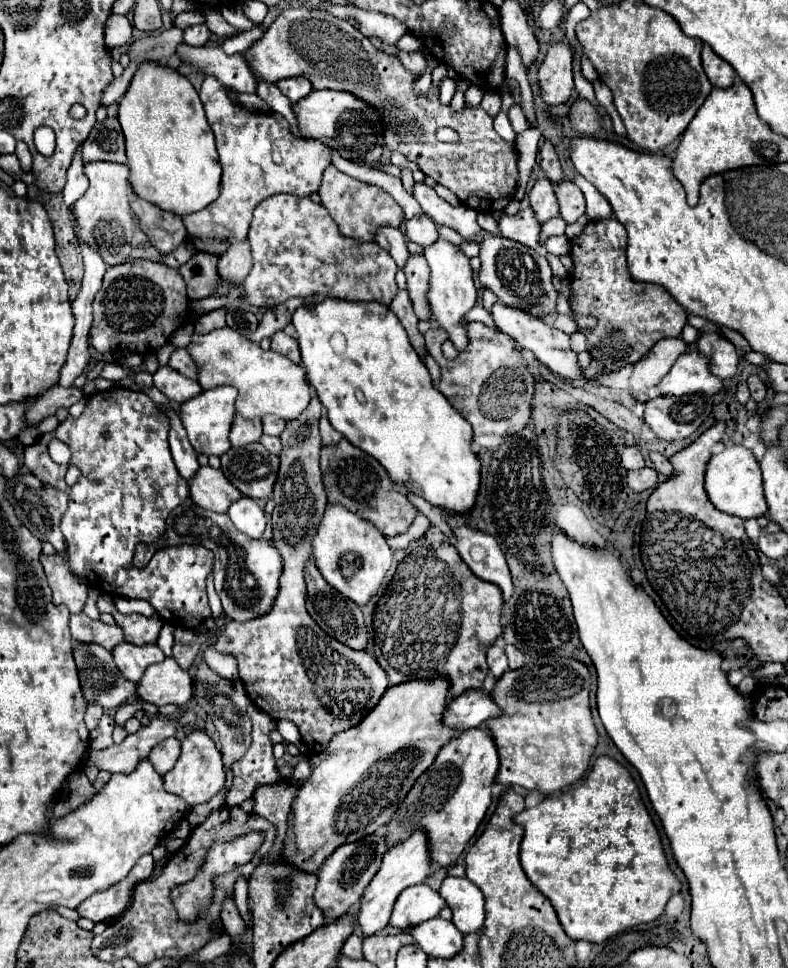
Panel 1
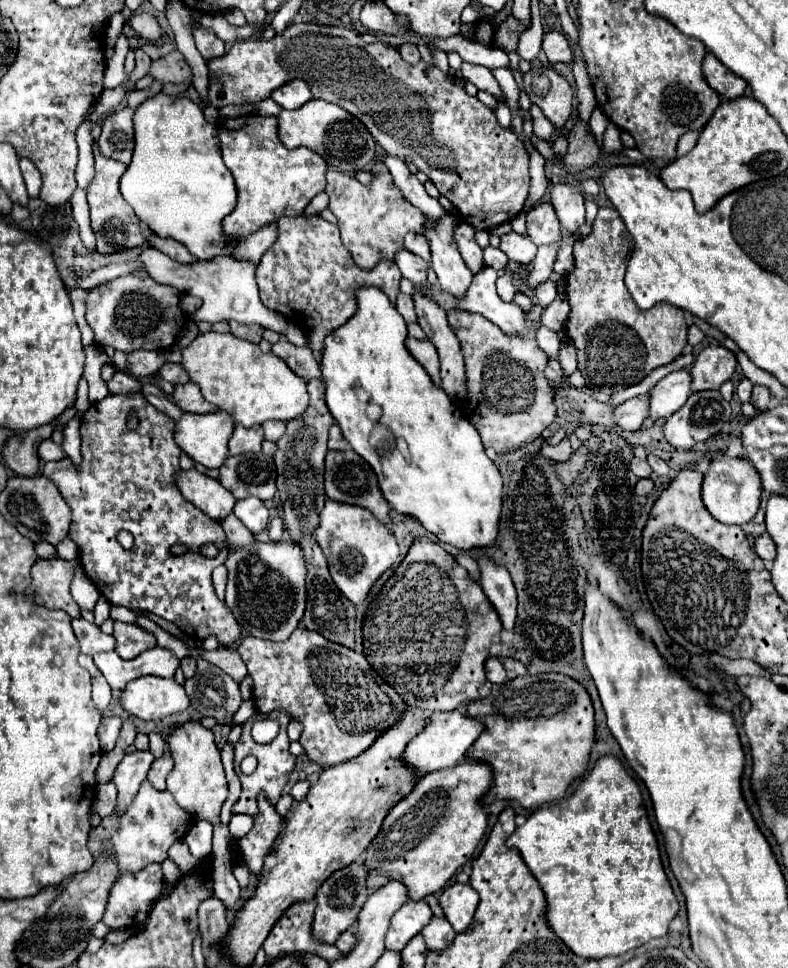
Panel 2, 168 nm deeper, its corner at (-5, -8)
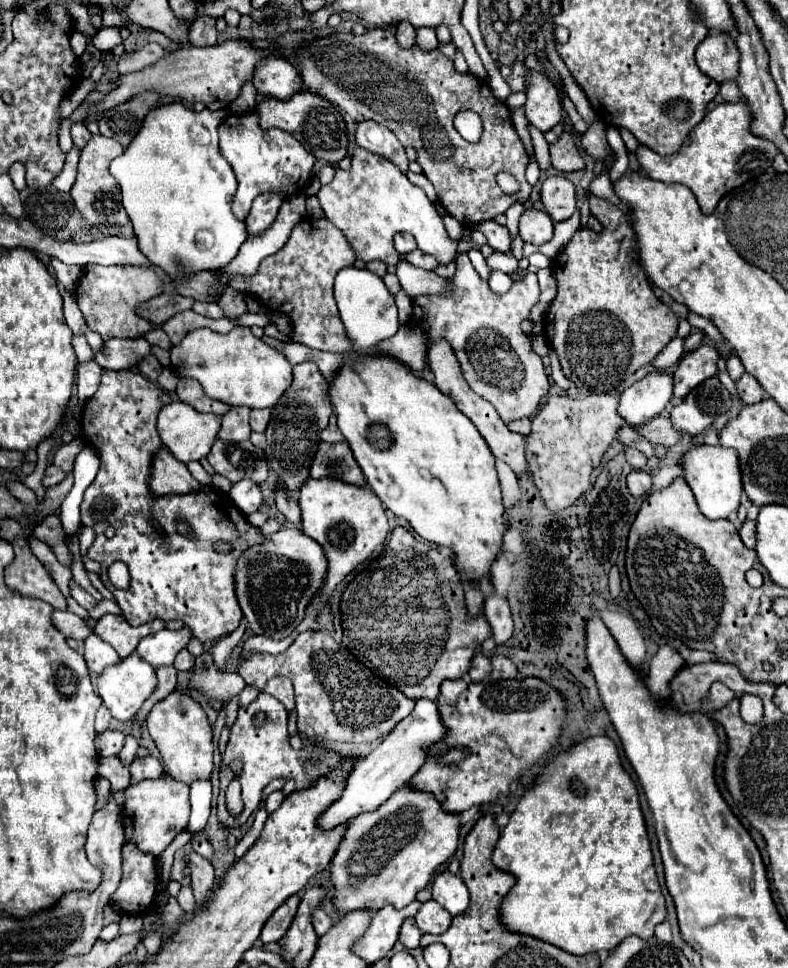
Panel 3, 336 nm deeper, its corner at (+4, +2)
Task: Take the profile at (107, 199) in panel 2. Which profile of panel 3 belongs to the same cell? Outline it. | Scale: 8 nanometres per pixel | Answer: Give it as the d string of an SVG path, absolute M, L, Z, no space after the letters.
M94 114L92 118L88 116L84 120L86 128L92 132L92 140L82 148L80 152L80 164L78 164L78 178L76 178L76 184L72 186L70 190L70 196L74 198L74 204L76 208L80 210L80 214L84 216L84 220L92 226L96 224L128 224L130 218L122 206L122 198L120 198L120 188L118 184L114 182L114 178L110 176L108 172L108 164L120 156L124 150L122 146L118 146L118 142L110 140L110 138L104 138L102 134L98 134L98 116Z

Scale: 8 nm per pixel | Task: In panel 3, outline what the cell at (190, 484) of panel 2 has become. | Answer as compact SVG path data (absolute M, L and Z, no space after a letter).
M166 448L158 450L152 462L152 494L192 494L204 486L190 474L184 462L180 462Z

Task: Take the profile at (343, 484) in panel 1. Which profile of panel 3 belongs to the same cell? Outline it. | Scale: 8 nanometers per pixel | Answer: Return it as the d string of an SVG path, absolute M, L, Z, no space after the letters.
M322 442L314 456L310 476L312 478L336 478L346 484L364 486L364 474L360 466L356 464L354 454L350 446L346 446L346 442L338 442L338 444Z

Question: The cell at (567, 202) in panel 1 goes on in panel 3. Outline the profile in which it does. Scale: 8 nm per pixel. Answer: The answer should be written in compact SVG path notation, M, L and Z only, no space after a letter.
M548 176L542 182L540 200L554 222L568 220L576 212L574 184L564 176Z

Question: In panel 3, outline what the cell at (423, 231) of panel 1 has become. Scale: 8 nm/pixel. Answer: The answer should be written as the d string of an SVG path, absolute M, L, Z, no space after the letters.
M396 234L394 236L394 248L398 250L398 254L408 254L412 250L416 250L416 242L412 234Z

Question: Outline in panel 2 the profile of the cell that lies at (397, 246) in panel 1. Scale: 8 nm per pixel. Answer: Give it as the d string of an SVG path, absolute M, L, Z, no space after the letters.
M401 250L397 256L395 256L395 264L399 266L401 274L405 278L409 278L415 286L423 286L427 284L427 270L429 270L429 262L425 262L423 258L407 252L407 250Z

